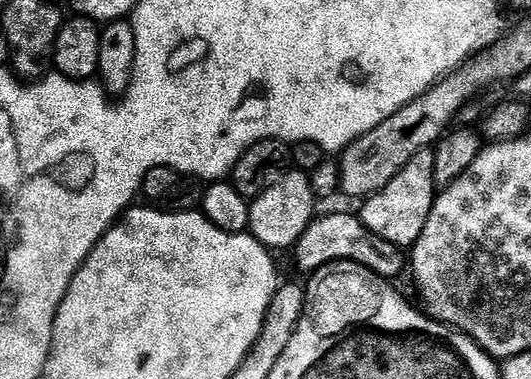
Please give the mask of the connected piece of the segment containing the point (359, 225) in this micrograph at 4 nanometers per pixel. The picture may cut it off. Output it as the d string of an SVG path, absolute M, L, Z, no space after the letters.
M326 214L315 217L310 226L302 233L300 240L292 247L294 262L303 270L306 276L315 274L333 262L358 262L366 266L373 274L387 280L393 279L393 274L398 274L402 269L407 269L408 258L404 255L403 247L388 244L376 232L372 232L363 224L361 217L350 214Z

